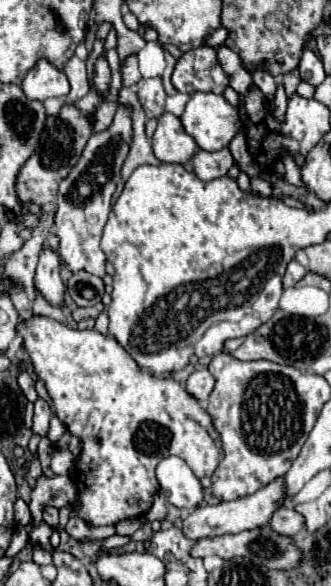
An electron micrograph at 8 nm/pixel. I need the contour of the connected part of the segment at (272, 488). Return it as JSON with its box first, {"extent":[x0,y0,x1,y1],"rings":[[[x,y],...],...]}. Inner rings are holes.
{"extent":[182,479,282,539],"rings":[[[282,479],[272,481],[270,485],[266,485],[264,489],[260,489],[258,493],[254,493],[250,497],[242,497],[242,499],[234,499],[234,501],[218,503],[218,505],[198,507],[188,517],[184,517],[182,533],[188,539],[202,539],[202,537],[216,537],[216,535],[224,535],[224,533],[240,533],[246,529],[262,527],[270,521],[274,509],[280,507],[278,497],[282,497]]]}

